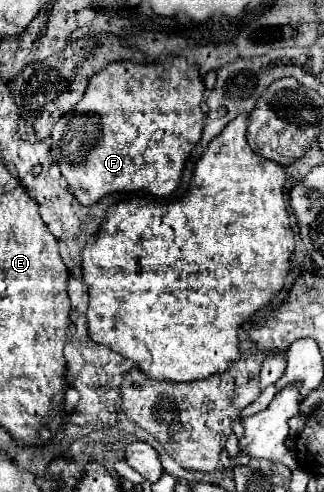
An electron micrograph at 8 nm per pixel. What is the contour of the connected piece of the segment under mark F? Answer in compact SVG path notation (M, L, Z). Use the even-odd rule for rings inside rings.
M183 56L167 58L167 68L161 62L135 64L125 60L113 62L105 70L93 74L73 112L65 114L51 132L51 156L61 168L63 178L67 176L65 180L69 188L73 188L73 196L81 200L83 206L93 206L103 196L113 192L145 190L157 198L169 198L179 188L183 166L203 132L203 90L205 86L199 78L199 68L187 64Z

